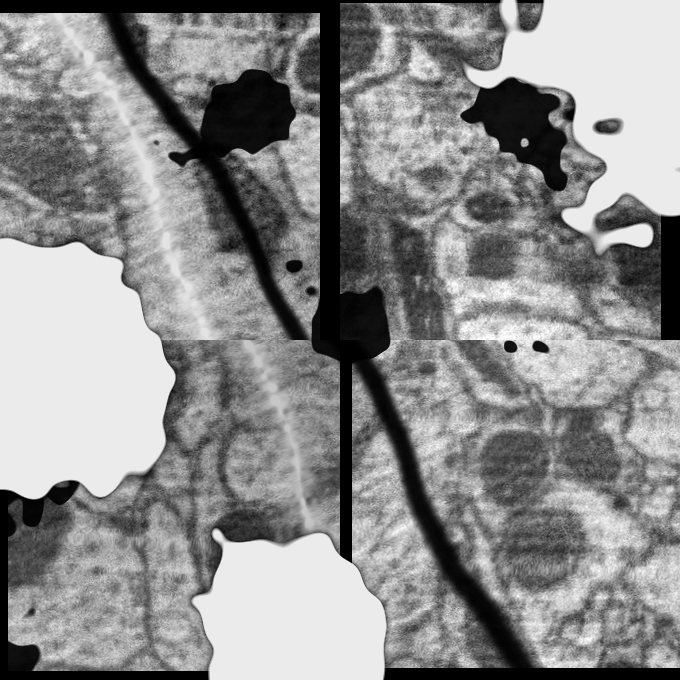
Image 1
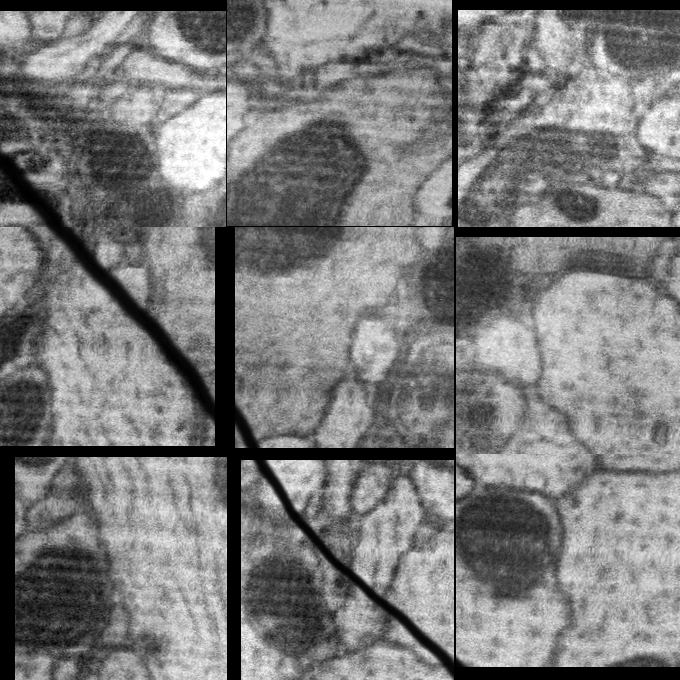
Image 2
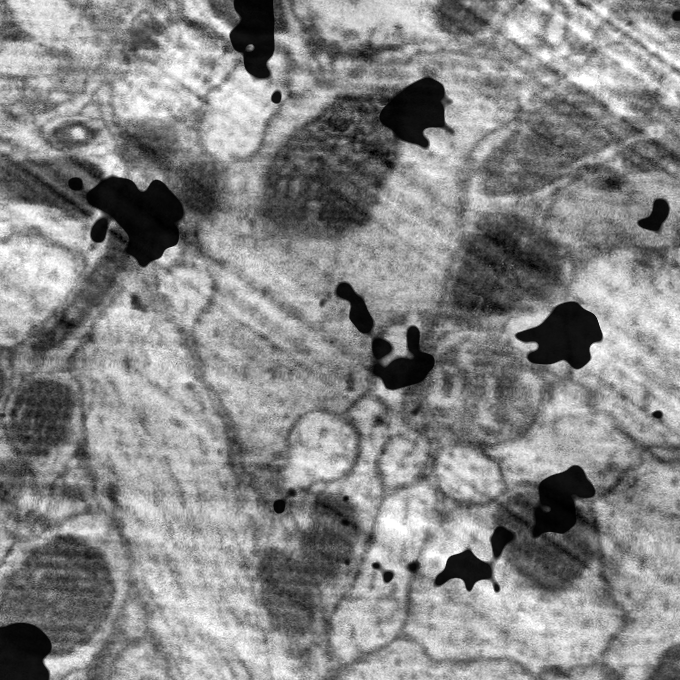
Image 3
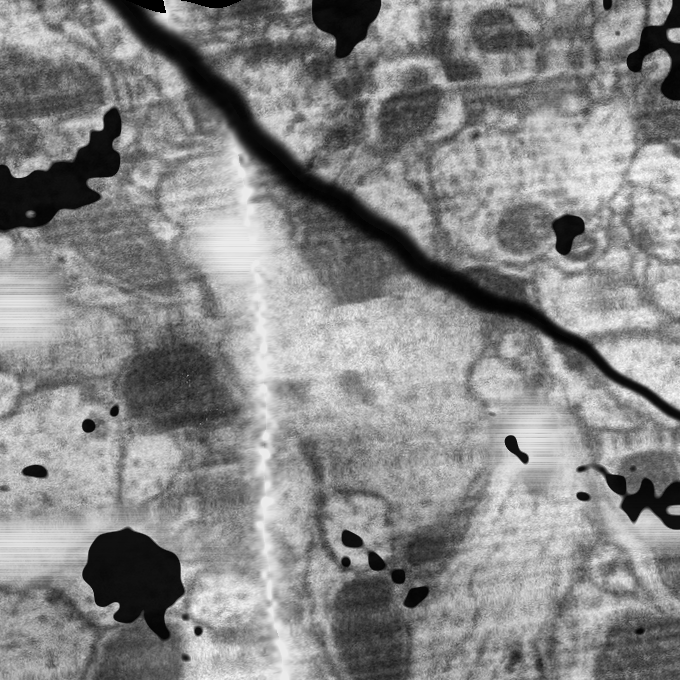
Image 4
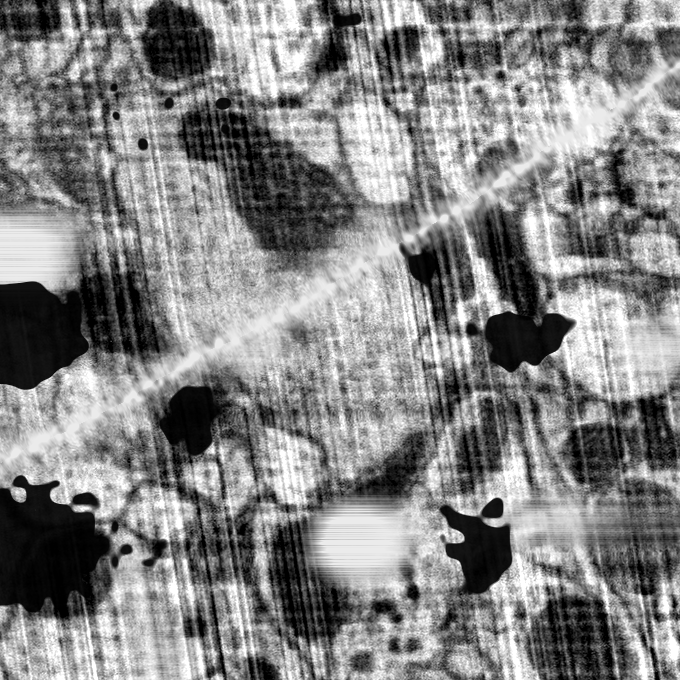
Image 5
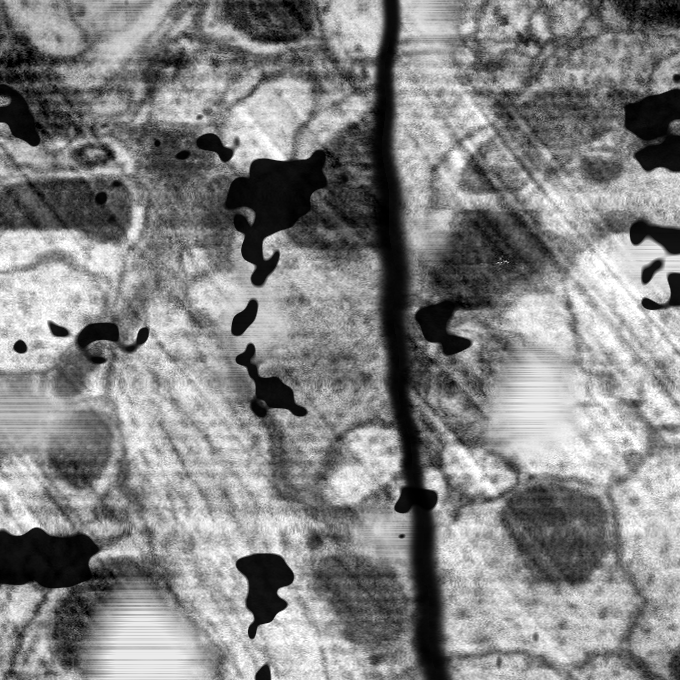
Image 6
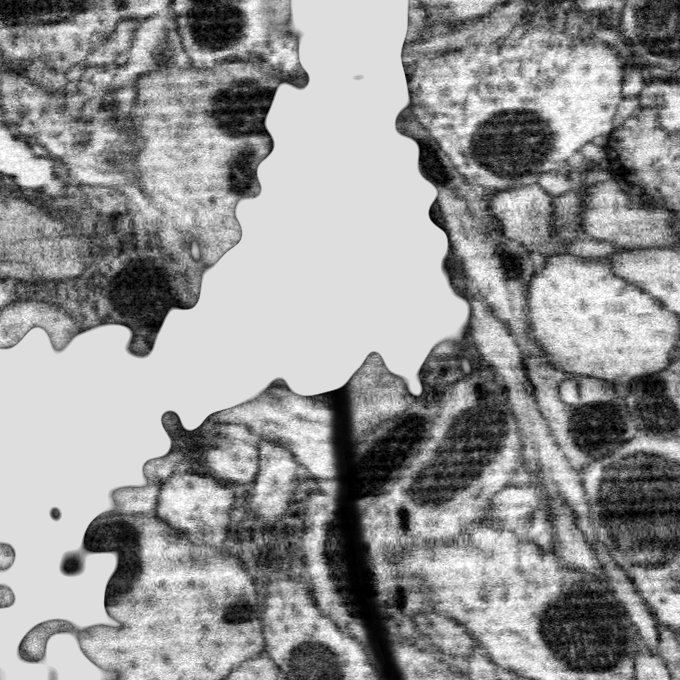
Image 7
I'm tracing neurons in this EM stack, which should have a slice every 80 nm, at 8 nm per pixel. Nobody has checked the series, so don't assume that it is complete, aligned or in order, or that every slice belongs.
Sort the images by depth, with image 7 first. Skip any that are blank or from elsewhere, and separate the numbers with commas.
7, 5, 4, 1, 3, 6, 2

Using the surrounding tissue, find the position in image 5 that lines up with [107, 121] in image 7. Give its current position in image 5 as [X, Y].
[70, 140]

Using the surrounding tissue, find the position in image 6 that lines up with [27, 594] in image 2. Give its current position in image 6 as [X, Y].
[82, 614]

